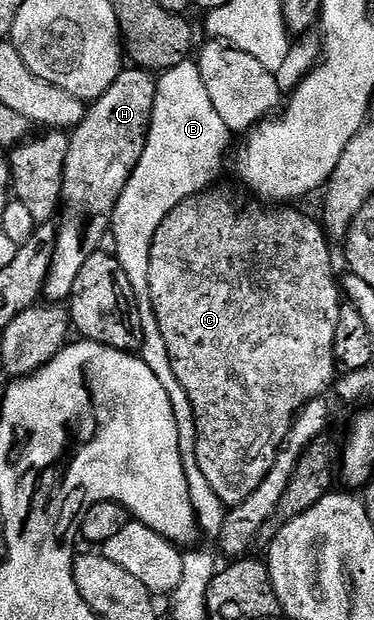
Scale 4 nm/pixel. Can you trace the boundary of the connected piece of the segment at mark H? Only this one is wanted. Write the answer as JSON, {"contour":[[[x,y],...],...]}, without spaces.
{"contour":[[[137,66],[123,67],[122,73],[104,90],[99,100],[93,101],[86,109],[86,117],[69,133],[70,145],[68,158],[64,162],[64,182],[62,183],[62,202],[60,221],[57,225],[58,237],[54,243],[52,264],[48,270],[48,278],[44,289],[45,299],[50,302],[69,301],[72,286],[76,286],[76,277],[80,269],[93,252],[99,251],[101,239],[111,231],[114,223],[114,207],[124,194],[124,186],[128,186],[128,178],[132,178],[132,170],[136,170],[136,162],[140,162],[140,154],[144,154],[144,146],[148,142],[148,130],[152,122],[152,106],[156,98],[158,81],[155,73]]]}

